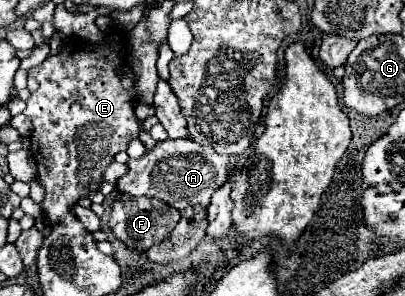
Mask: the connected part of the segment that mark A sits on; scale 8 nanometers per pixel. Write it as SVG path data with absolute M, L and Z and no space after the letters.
M166 139L144 153L140 159L128 161L130 171L116 183L118 191L132 197L162 199L170 207L184 211L186 207L208 207L210 197L230 177L230 157L216 153L212 147L202 147L190 139Z

